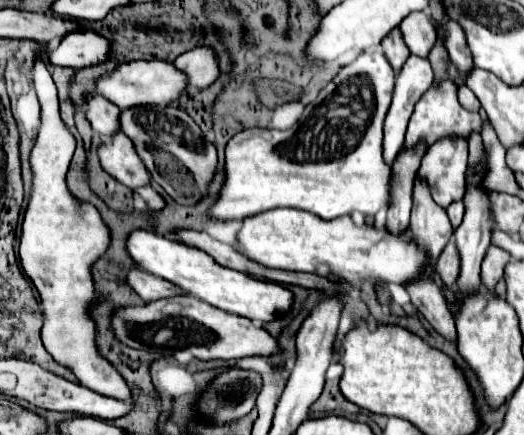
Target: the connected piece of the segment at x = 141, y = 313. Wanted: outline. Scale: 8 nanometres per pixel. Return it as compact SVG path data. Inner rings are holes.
M174 296L148 302L144 306L116 308L110 318L114 338L130 348L172 356L176 350L188 348L198 360L238 360L244 356L270 356L276 352L276 340L252 320L212 308L194 296Z

